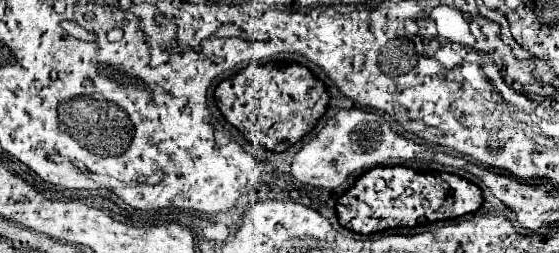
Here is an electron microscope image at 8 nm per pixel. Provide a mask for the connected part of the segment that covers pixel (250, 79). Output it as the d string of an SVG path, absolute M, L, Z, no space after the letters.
M267 62L261 66L247 66L239 74L223 80L215 88L215 102L217 102L217 108L221 110L223 118L231 126L235 126L239 132L243 132L243 136L247 140L251 140L255 146L265 148L269 152L283 152L315 128L317 120L327 110L329 94L325 90L325 84L321 80L317 80L309 72L309 68L305 68L297 62L289 62L289 64L287 62L275 62L275 64Z

